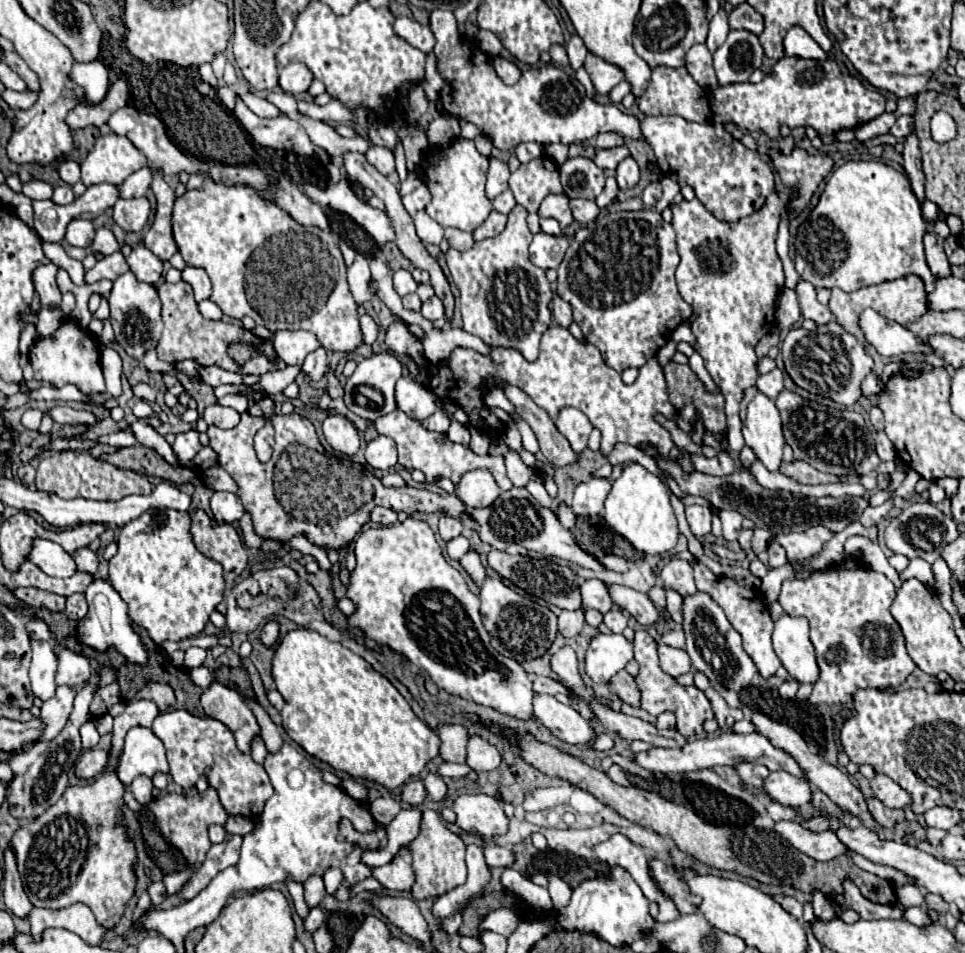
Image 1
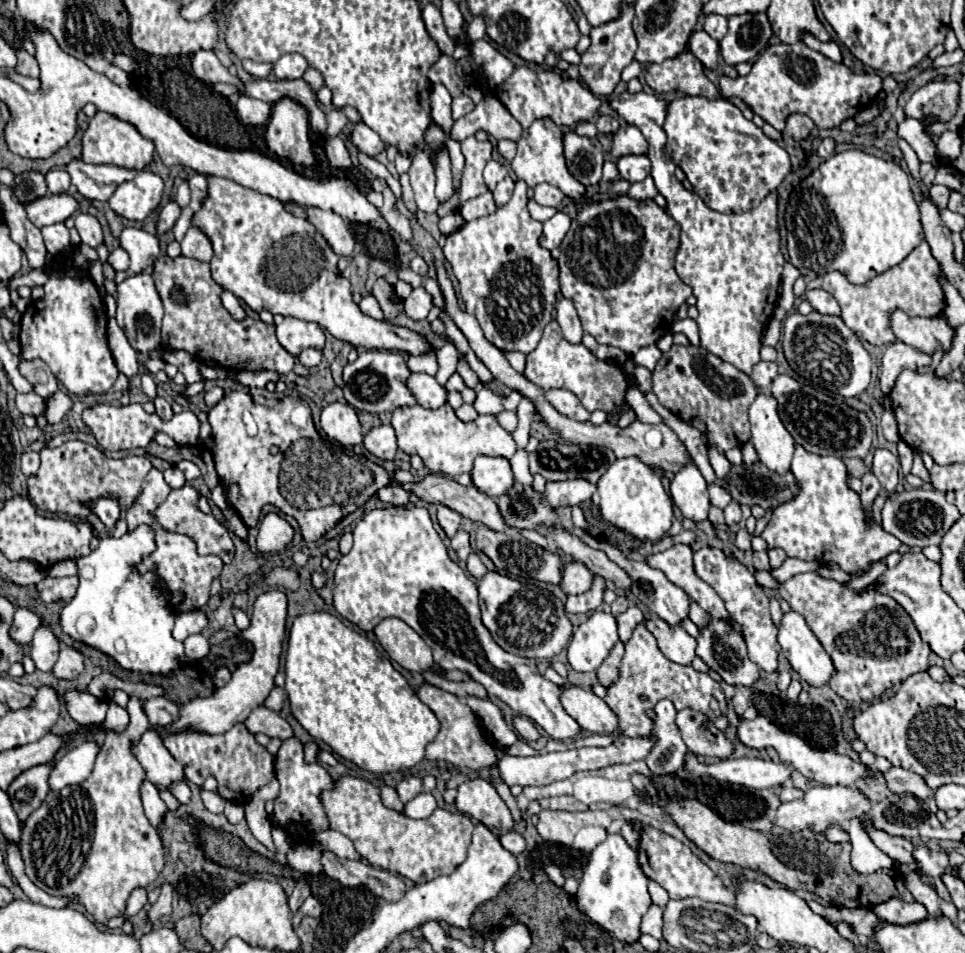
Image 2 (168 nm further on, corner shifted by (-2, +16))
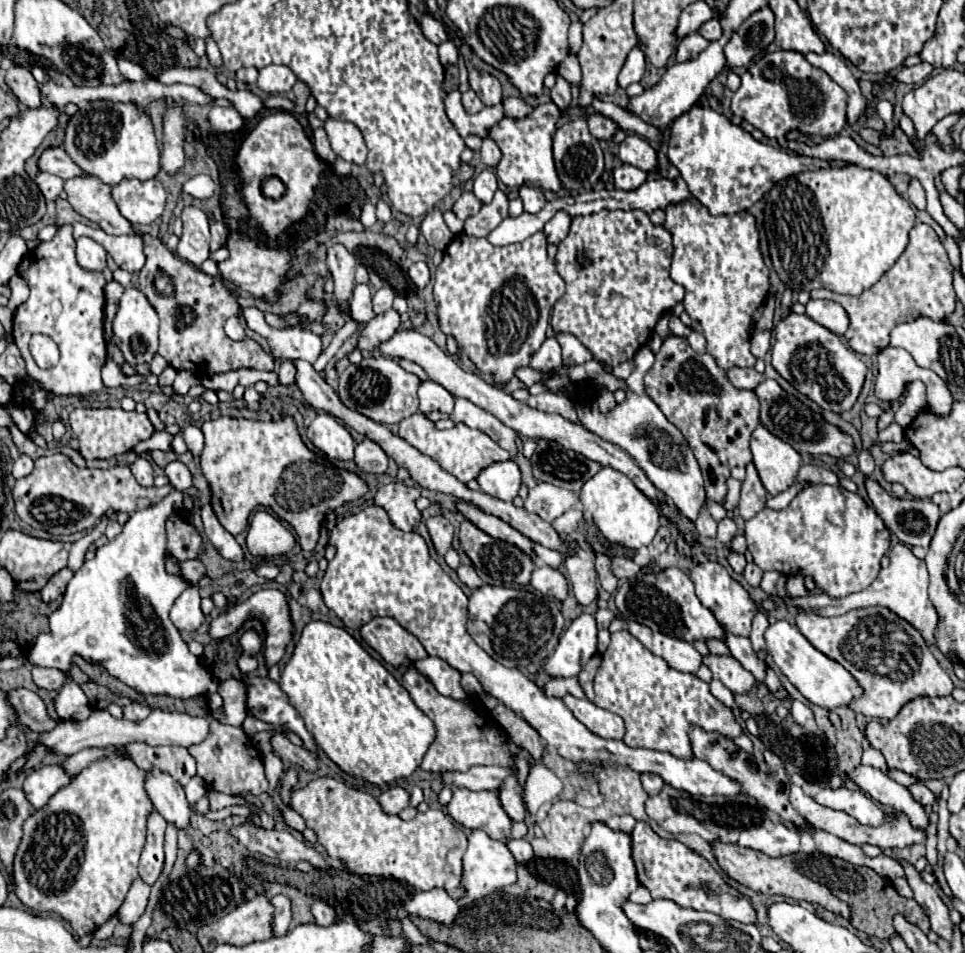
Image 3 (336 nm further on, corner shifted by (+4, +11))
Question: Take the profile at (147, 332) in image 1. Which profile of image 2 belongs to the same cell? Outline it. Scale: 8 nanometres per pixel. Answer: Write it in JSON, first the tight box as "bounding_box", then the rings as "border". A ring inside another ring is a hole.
{"bounding_box":[116,274,164,354],"border":[[[132,274],[124,282],[118,284],[118,310],[116,320],[120,328],[126,332],[126,338],[134,350],[140,354],[150,354],[156,346],[160,346],[160,324],[164,316],[164,306],[158,296],[158,290],[154,286],[154,280],[150,274]]]}

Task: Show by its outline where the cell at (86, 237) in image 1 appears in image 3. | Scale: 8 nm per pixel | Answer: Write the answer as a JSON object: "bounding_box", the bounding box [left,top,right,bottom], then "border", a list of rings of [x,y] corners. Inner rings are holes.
{"bounding_box":[76,237,106,271],"border":[[[78,237],[76,261],[86,271],[102,271],[106,267],[106,249],[90,237]]]}

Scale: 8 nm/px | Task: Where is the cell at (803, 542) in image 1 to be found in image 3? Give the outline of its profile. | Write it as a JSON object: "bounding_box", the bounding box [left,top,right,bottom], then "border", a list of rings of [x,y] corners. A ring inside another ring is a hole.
{"bounding_box":[744,485,890,597],"border":[[[810,485],[802,493],[798,493],[794,501],[782,511],[764,507],[746,521],[744,535],[748,541],[748,551],[754,555],[754,563],[762,571],[778,571],[786,577],[810,575],[816,587],[820,587],[830,597],[846,597],[850,593],[866,589],[880,571],[880,559],[890,549],[890,531],[882,525],[882,519],[878,517],[874,507],[866,505],[860,495],[850,493],[840,485]]]}

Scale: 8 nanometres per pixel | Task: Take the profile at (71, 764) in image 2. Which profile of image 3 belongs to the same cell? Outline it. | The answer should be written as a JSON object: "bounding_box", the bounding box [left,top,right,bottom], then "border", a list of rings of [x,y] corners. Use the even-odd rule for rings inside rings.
{"bounding_box":[22,765,70,809],"border":[[[48,765],[30,771],[22,785],[22,791],[26,793],[26,799],[34,809],[42,809],[48,803],[48,799],[68,783],[70,777],[64,773],[60,765]]]}

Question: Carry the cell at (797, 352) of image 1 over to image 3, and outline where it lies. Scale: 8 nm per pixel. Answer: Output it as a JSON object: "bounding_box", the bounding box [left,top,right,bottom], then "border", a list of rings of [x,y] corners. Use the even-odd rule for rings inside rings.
{"bounding_box":[772,313,866,413],"border":[[[796,313],[786,317],[784,321],[778,321],[774,325],[772,335],[772,367],[792,387],[796,387],[810,401],[814,401],[820,409],[834,413],[844,413],[852,409],[864,383],[866,365],[858,359],[858,355],[852,349],[848,349],[840,341],[838,335],[812,321],[808,315]]]}

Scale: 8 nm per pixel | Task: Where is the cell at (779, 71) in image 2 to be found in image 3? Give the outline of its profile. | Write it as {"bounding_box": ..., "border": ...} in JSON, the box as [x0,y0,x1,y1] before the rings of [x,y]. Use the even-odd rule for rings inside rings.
{"bounding_box":[732,51,846,139],"border":[[[774,51],[766,53],[742,75],[742,85],[732,97],[734,115],[752,123],[770,139],[780,139],[790,131],[800,131],[808,137],[834,137],[846,125],[846,91],[836,85],[822,69],[812,67],[802,53],[796,51]]]}

